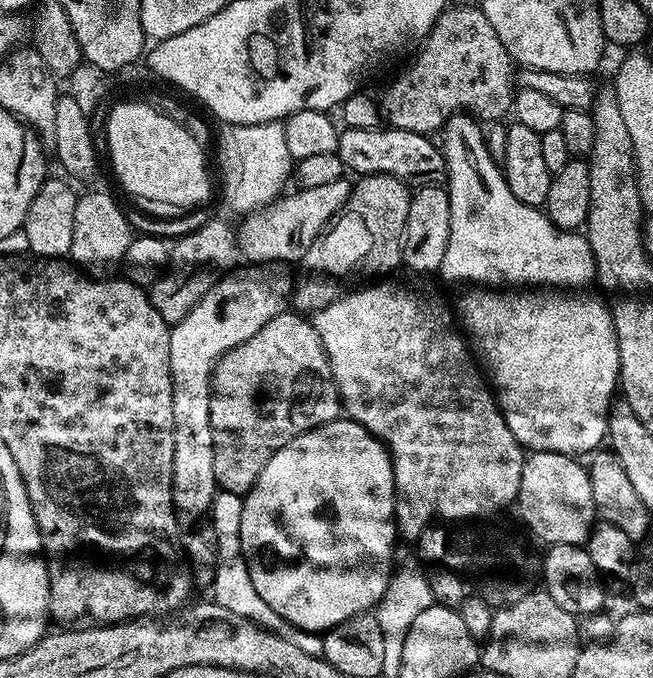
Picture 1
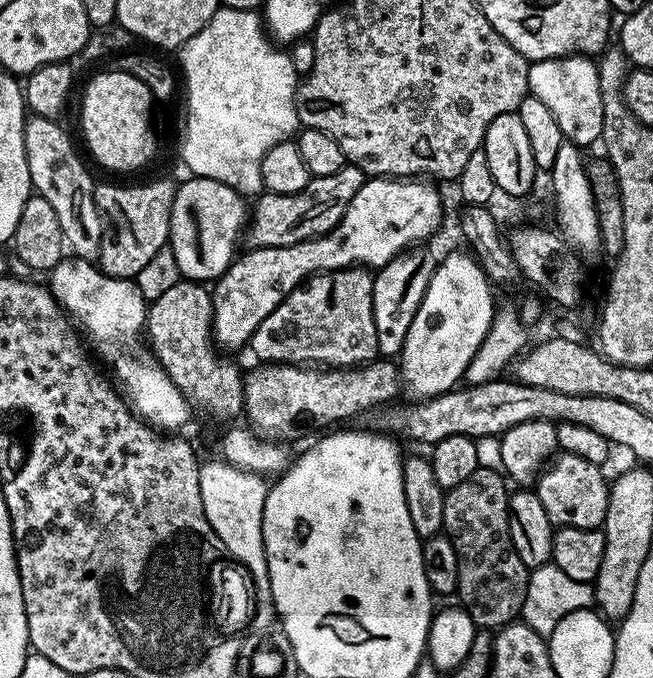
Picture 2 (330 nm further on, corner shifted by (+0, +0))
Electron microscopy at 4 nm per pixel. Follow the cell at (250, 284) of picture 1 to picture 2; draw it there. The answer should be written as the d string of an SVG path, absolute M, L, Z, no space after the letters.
M368 178L362 190L354 194L346 214L324 236L313 236L290 246L281 248L254 248L245 251L245 256L233 259L232 265L215 281L211 293L213 302L212 334L215 343L221 349L240 348L249 343L258 330L258 326L273 312L299 284L318 272L333 273L342 268L363 266L369 270L379 270L401 252L409 251L413 246L420 246L440 228L440 219L444 216L444 204L440 196L431 188L431 183L421 182L416 178Z

